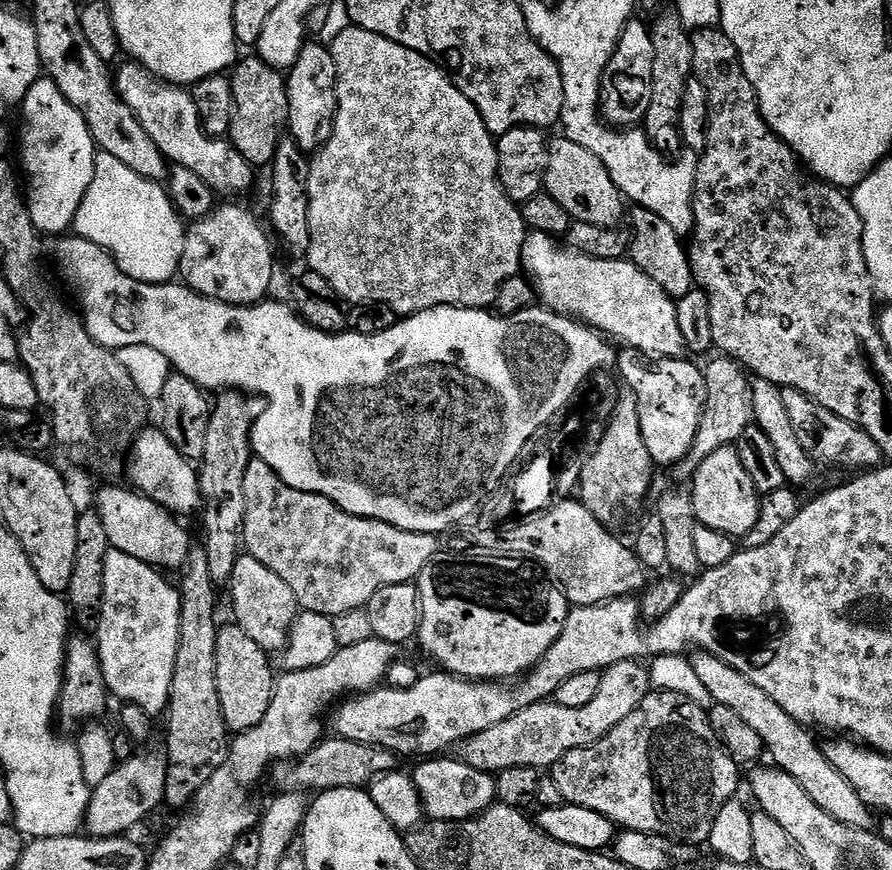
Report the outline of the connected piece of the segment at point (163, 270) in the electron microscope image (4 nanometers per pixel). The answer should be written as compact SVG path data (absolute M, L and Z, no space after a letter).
M97 151L96 165L94 166L94 182L90 182L90 190L86 190L86 198L82 198L82 206L76 215L76 223L74 232L77 236L82 236L86 240L92 240L98 246L102 246L114 258L114 262L118 262L118 266L126 274L130 274L130 278L134 278L138 282L146 282L147 284L167 284L179 273L180 259L184 253L184 238L186 235L186 224L182 219L176 207L172 204L172 199L168 197L167 191L157 181L147 180L138 174L134 174L134 170L130 170L130 166L126 166L123 162L118 162L118 158L114 158L114 154L106 154Z

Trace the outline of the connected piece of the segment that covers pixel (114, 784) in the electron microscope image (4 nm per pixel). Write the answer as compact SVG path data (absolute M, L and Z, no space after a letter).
M163 752L136 754L129 760L121 761L105 781L92 791L88 804L88 813L84 816L84 828L89 835L96 839L123 837L130 829L136 827L150 812L154 811L164 801L166 770L168 769L167 755Z

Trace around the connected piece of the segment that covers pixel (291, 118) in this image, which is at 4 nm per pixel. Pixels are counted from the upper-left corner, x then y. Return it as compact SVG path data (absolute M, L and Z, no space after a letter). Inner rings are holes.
M305 43L298 54L298 62L287 69L288 118L286 121L290 139L298 142L304 152L315 154L328 141L332 123L336 117L336 63L331 47ZM292 131L292 132L291 132Z

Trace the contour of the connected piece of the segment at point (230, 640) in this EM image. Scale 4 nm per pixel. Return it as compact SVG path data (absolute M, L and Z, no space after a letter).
M228 622L228 625L220 628L216 657L218 658L218 698L222 701L222 718L226 718L229 733L239 734L254 730L254 726L262 722L266 710L270 710L270 702L276 689L278 676L277 673L272 673L273 657L266 650L262 650L258 642L253 642L246 634L246 630L242 630L242 626L238 626L235 622Z

